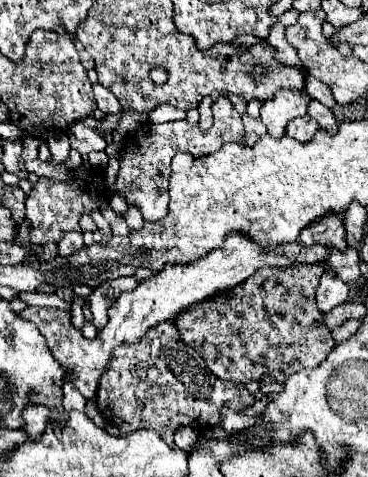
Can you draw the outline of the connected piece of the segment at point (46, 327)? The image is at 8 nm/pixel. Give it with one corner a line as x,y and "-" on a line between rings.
231,235
229,239
225,239
225,245
221,249
211,251
209,255
187,265
169,265
163,271
159,271
155,277
141,281
141,287
137,287
137,291
129,291
121,295
121,299
117,299
117,303
109,309
109,323
105,325
105,329
99,331
99,335
93,341
85,339
81,331
71,327
69,321
71,311
61,311
53,307
27,307
21,313
21,317
35,323
41,335
45,335
47,345
53,351
55,359
61,361
61,365
73,373
69,379
75,383
81,395
85,399
95,399
99,379
105,373
105,367
111,359
111,351
119,343
139,341
149,331
149,327
161,321
175,319
175,315
183,307
189,307
195,301
207,299
217,291
237,287
261,267
287,267
289,263
321,263
327,259
327,255
329,249
323,245
305,247
303,243
295,241
295,243
277,245
273,251
267,251
255,245
251,239
245,239
243,235

